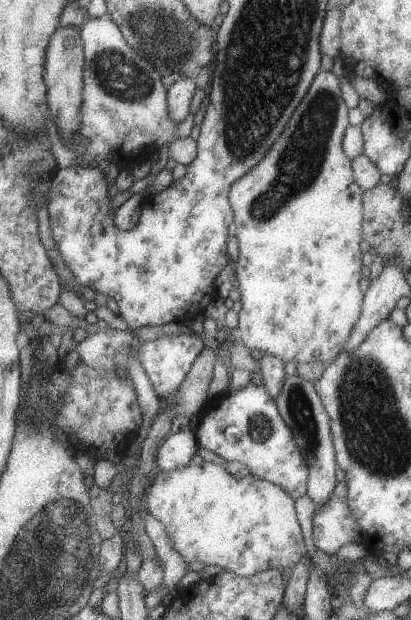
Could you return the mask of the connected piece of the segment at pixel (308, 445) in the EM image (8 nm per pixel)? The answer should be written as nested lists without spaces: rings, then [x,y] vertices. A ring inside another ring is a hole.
[[[298,374],[286,376],[281,385],[279,395],[275,397],[275,406],[279,417],[289,427],[293,441],[299,449],[299,455],[305,459],[307,467],[306,496],[313,501],[315,509],[319,509],[331,495],[336,485],[335,471],[338,469],[334,459],[334,448],[330,433],[330,422],[319,395],[312,383],[301,379]]]

